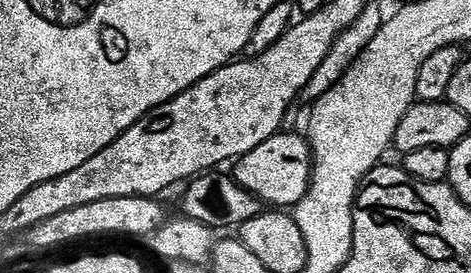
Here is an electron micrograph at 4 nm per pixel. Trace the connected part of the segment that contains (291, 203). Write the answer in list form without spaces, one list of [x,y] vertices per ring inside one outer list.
[[[279,132],[273,134],[264,144],[252,148],[252,152],[243,154],[232,166],[232,177],[239,182],[252,196],[256,196],[259,202],[270,208],[293,208],[297,206],[310,187],[310,177],[314,171],[314,155],[310,153],[309,141],[301,134],[288,134]]]

